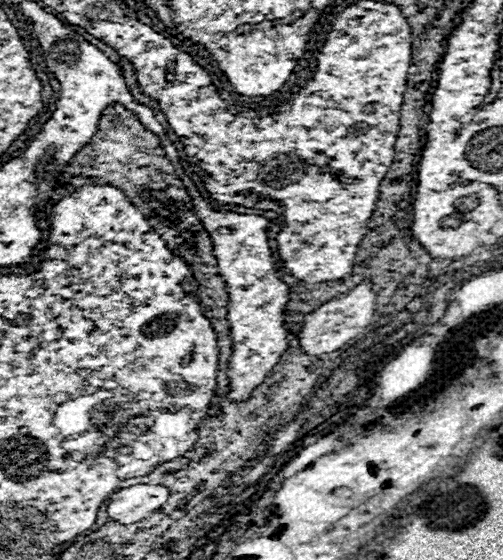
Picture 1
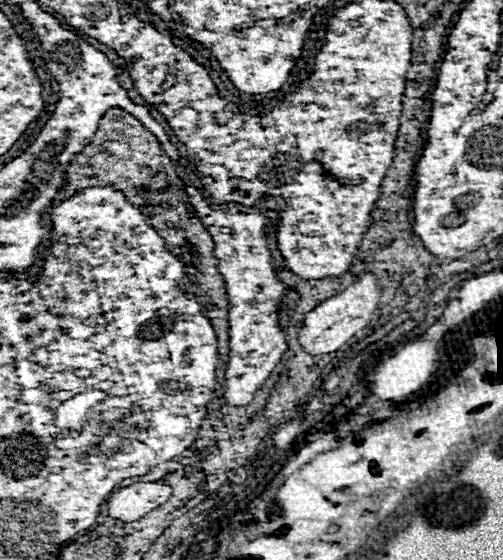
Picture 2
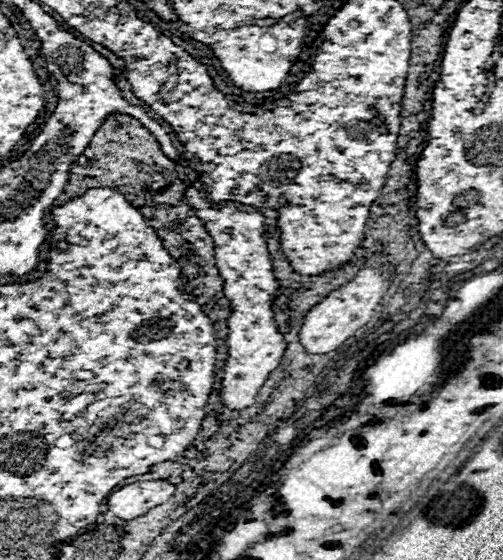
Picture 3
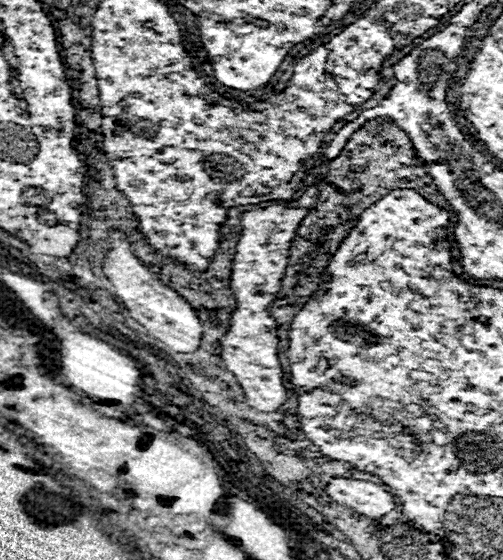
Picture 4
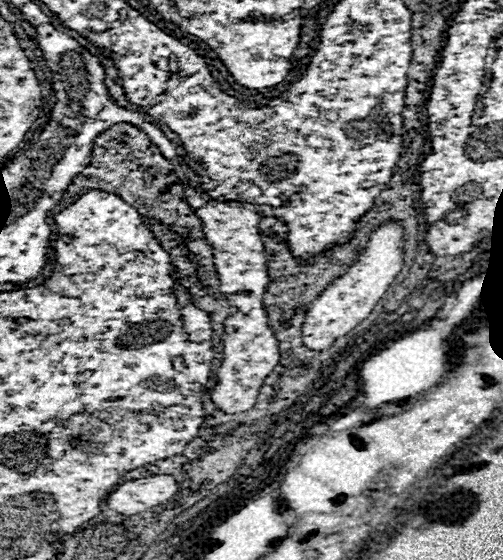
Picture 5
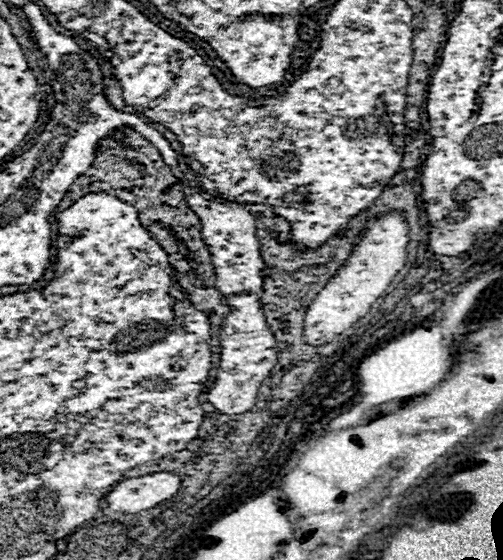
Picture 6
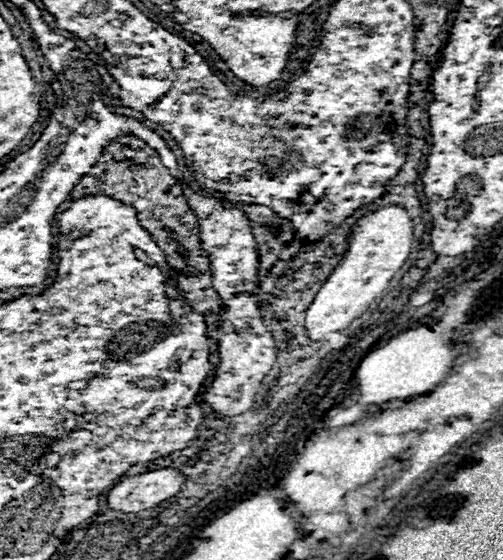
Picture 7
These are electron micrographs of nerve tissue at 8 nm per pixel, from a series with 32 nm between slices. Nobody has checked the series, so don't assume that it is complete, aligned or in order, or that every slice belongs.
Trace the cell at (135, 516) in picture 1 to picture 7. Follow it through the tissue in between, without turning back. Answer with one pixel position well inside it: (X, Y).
(145, 491)

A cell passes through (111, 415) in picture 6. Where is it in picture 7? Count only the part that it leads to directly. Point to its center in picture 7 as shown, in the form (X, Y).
(46, 450)

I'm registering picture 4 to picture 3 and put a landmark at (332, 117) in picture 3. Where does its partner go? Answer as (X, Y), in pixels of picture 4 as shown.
(170, 117)

